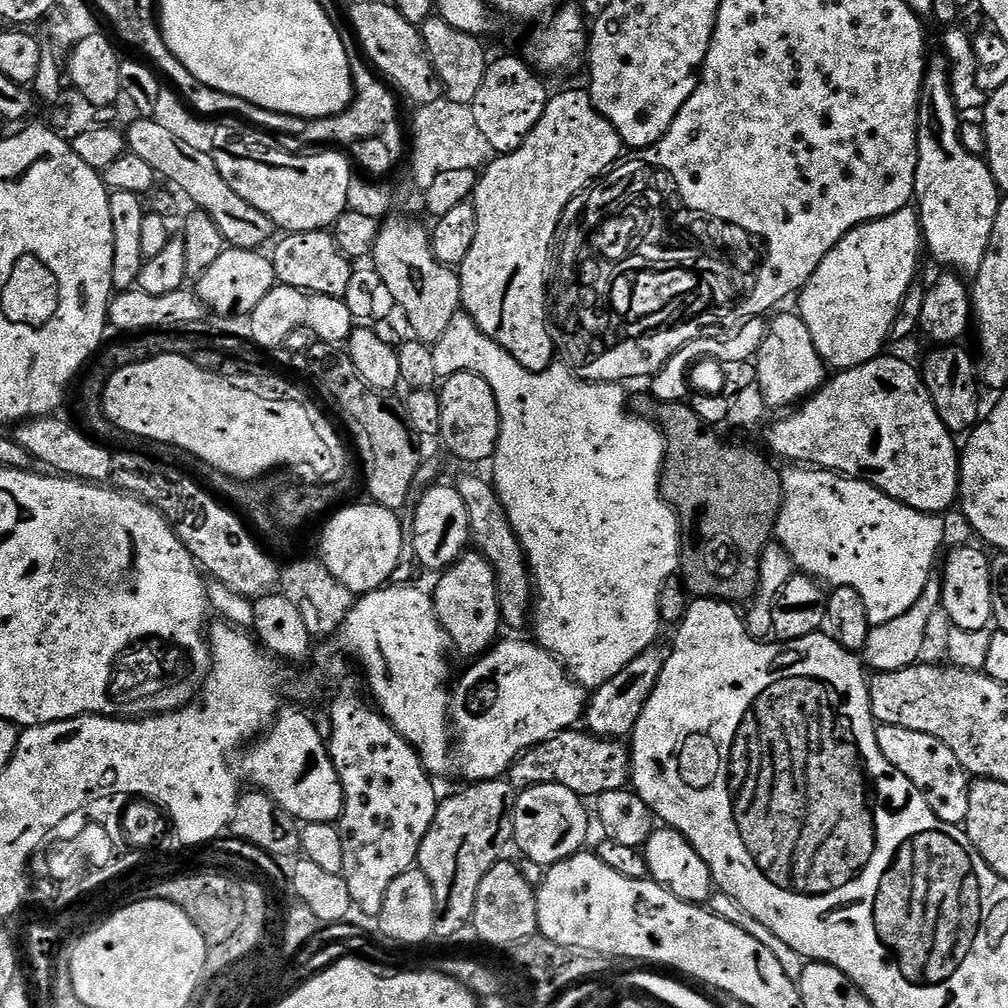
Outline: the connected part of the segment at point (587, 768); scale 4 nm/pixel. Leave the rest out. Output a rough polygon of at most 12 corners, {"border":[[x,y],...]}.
{"border":[[553,732],[515,761],[524,779],[578,793],[630,768],[623,739]]}

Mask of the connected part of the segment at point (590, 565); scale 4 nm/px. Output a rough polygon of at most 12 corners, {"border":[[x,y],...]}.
{"border":[[457,314],[437,377],[500,415],[490,481],[535,643],[585,689],[680,567],[664,434]]}

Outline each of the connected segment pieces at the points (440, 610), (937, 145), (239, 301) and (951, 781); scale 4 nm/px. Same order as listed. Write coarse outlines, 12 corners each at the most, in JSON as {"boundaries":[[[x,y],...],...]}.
{"boundaries":[[[479,550],[439,576],[432,605],[451,647],[483,653],[502,628]],[[947,55],[922,68],[914,204],[926,252],[975,274],[1002,193],[960,137]],[[225,247],[200,300],[247,317],[278,283],[263,251]],[[877,723],[878,746],[921,792],[967,809],[970,775],[941,736]]]}

